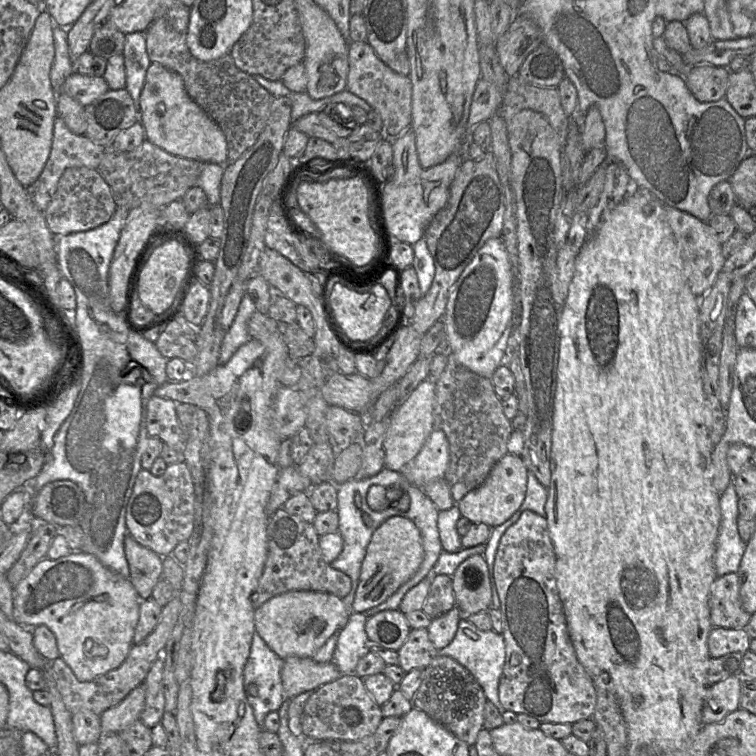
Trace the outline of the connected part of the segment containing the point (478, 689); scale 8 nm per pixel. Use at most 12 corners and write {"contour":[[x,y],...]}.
{"contour":[[437,655],[412,706],[473,746],[483,728],[482,687]]}

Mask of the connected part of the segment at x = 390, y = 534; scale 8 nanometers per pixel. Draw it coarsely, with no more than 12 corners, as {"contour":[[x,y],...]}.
{"contour":[[401,516],[373,533],[354,612],[388,599],[416,573],[423,539]]}

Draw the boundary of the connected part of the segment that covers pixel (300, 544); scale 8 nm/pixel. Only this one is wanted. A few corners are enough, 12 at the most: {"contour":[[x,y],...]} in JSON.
{"contour":[[270,516],[255,609],[295,590],[349,594],[312,523]]}

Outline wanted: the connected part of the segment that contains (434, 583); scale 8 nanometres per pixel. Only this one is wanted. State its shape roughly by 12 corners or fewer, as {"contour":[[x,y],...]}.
{"contour":[[432,575],[422,610],[436,618],[456,606],[452,576]]}

